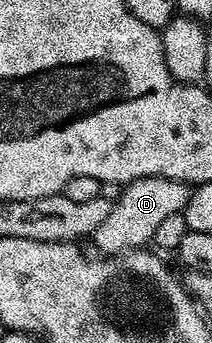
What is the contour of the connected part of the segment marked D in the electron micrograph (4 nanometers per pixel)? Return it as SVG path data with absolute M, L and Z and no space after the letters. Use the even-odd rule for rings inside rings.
M164 177L133 179L121 188L122 196L111 206L108 217L94 230L92 242L103 256L120 255L123 251L137 251L153 240L156 229L172 213L183 213L190 200L192 187L189 183L177 183Z

